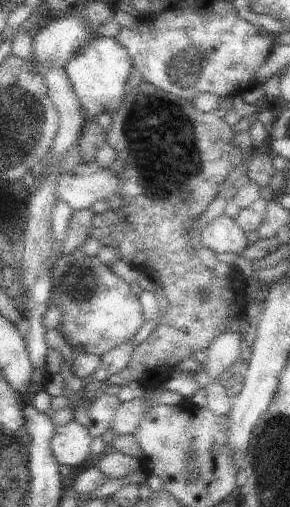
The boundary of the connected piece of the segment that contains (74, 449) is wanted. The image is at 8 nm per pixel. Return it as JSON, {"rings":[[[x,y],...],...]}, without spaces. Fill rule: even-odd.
{"rings":[[[72,420],[66,425],[55,426],[51,447],[60,464],[76,468],[89,458],[92,440],[88,430]]]}

